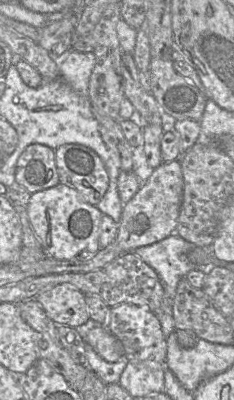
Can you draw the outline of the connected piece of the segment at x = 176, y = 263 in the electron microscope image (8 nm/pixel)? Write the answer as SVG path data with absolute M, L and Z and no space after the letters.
M174 233L157 243L129 252L152 267L161 279L164 296L160 309L153 313L158 318L166 339L175 331L172 305L177 285L188 272L197 268L188 258L193 246L195 245Z

